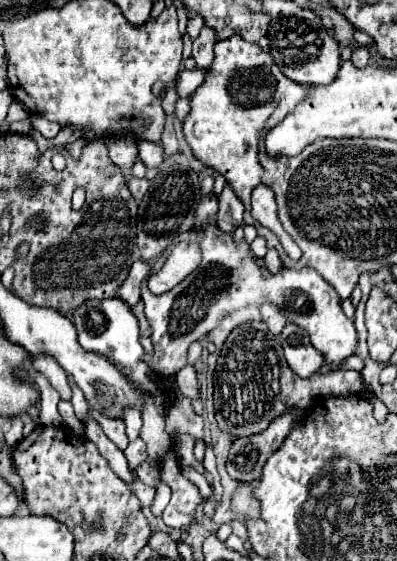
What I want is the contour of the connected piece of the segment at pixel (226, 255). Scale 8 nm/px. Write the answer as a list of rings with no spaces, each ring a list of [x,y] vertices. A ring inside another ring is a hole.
[[[210,222],[208,226],[204,226],[204,230],[192,230],[190,234],[182,234],[178,240],[188,240],[190,244],[200,246],[200,266],[180,284],[160,296],[148,290],[146,280],[142,282],[144,314],[152,328],[150,340],[154,346],[154,354],[144,354],[144,360],[156,374],[176,374],[188,364],[188,346],[194,340],[204,338],[206,332],[214,330],[230,312],[246,306],[262,306],[264,302],[274,302],[286,314],[288,322],[304,328],[312,340],[312,346],[316,346],[324,354],[324,360],[332,368],[338,368],[344,358],[354,354],[354,324],[342,312],[336,290],[316,270],[302,268],[270,274],[264,262],[252,254],[246,240],[234,242],[232,234],[222,232],[216,224]]]

